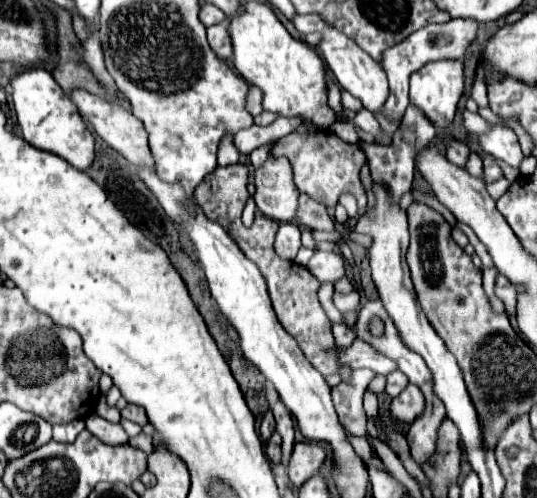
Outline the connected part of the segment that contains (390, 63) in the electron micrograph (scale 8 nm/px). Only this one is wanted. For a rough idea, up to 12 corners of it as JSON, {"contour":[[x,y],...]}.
{"contour":[[475,19],[411,33],[381,57],[391,97],[377,115],[395,133],[409,105],[409,75],[429,61],[461,59]]}

